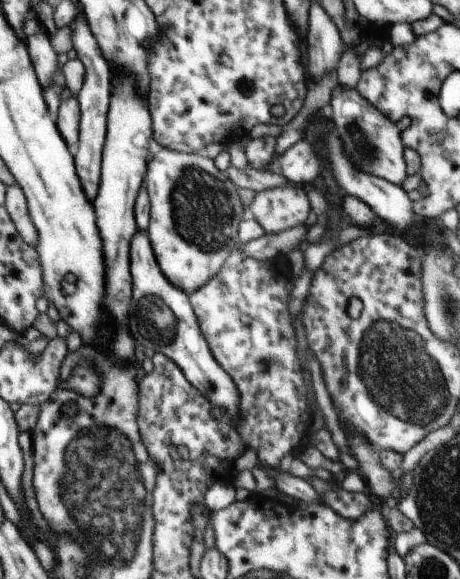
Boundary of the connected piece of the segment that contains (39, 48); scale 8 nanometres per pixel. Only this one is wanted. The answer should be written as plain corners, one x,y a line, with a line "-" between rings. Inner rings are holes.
41,26
39,32
29,36
27,42
25,42
29,50
31,50
31,58
34,60
35,69
38,70
38,76
42,82
43,89
51,87
51,77
59,69
58,54
54,50
50,38
51,36

